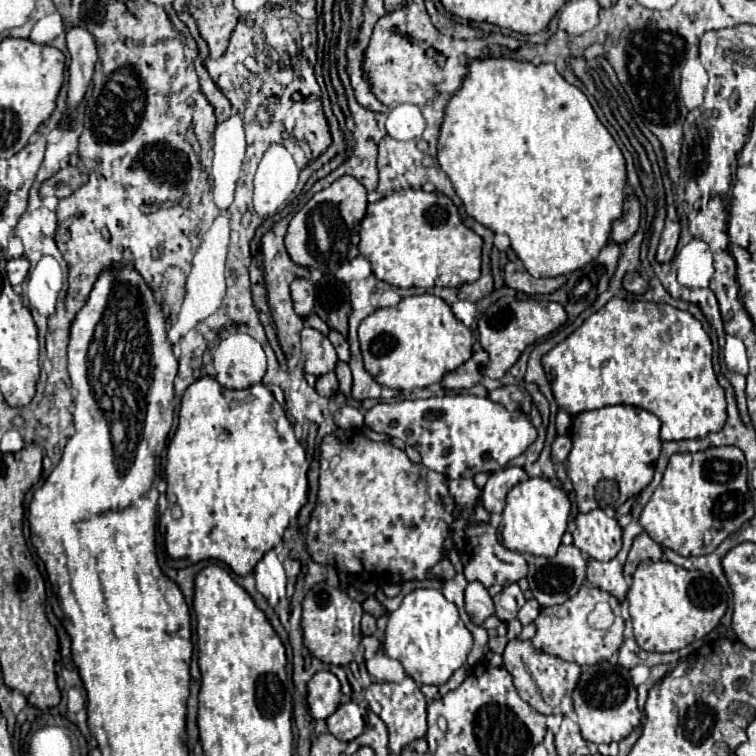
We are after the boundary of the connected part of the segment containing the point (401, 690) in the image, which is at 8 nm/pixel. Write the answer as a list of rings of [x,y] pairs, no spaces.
[[[404,678],[398,684],[390,684],[390,682],[374,682],[366,688],[366,702],[370,706],[370,710],[374,714],[378,714],[384,724],[388,726],[388,734],[390,734],[390,742],[388,748],[394,754],[400,754],[400,750],[418,738],[424,738],[426,734],[426,700],[420,694],[416,682],[412,678]]]

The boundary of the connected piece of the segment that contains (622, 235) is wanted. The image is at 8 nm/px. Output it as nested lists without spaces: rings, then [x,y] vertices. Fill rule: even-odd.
[[[630,194],[624,202],[624,212],[622,216],[612,222],[612,232],[610,232],[610,242],[614,244],[624,244],[634,236],[640,224],[640,204],[634,194]]]

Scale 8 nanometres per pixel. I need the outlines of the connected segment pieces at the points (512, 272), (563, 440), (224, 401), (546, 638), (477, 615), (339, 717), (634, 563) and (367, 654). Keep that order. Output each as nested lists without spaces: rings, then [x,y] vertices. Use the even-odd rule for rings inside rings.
[[[508,262],[504,268],[504,282],[506,286],[520,290],[528,296],[538,296],[538,294],[552,294],[560,286],[564,286],[566,276],[556,276],[556,278],[534,278],[530,276],[520,264]]]
[[[558,436],[552,444],[552,460],[554,462],[564,462],[570,454],[570,448],[572,448],[570,436]]]
[[[210,376],[190,384],[182,396],[178,430],[168,444],[166,498],[172,512],[172,518],[170,510],[164,516],[168,520],[168,566],[180,570],[202,560],[220,560],[230,566],[236,576],[250,574],[260,558],[282,542],[284,530],[307,503],[309,468],[310,462],[294,436],[284,408],[264,384],[246,390],[226,390]]]
[[[588,582],[582,584],[580,592],[568,598],[564,604],[558,606],[548,606],[540,610],[540,616],[534,620],[536,624],[536,636],[532,638],[532,646],[536,652],[544,652],[550,656],[558,656],[566,662],[574,662],[578,666],[594,666],[602,660],[610,660],[612,654],[616,654],[624,642],[624,620],[620,616],[620,602],[602,590],[588,590]],[[598,592],[600,596],[592,596]],[[596,602],[608,602],[612,612],[614,612],[614,622],[606,630],[596,630],[588,624],[588,612],[594,608]]]
[[[468,582],[466,590],[464,590],[464,608],[470,616],[470,620],[476,626],[482,626],[492,614],[494,614],[494,604],[492,598],[488,594],[488,590],[484,586],[480,586],[480,582]]]
[[[356,702],[340,704],[338,710],[326,722],[328,722],[328,730],[338,740],[344,740],[344,742],[350,742],[350,740],[358,738],[366,728],[362,710],[360,710],[360,706]]]
[[[646,532],[640,534],[640,536],[636,538],[636,542],[632,544],[632,550],[630,550],[628,560],[626,560],[626,564],[624,564],[624,576],[630,578],[630,576],[636,572],[636,568],[638,568],[640,562],[644,562],[644,560],[654,560],[654,562],[658,562],[660,558],[662,558],[662,548],[660,548]]]
[[[364,636],[362,638],[362,656],[364,656],[364,660],[372,658],[378,652],[378,648],[380,648],[380,642],[378,642],[376,636]]]

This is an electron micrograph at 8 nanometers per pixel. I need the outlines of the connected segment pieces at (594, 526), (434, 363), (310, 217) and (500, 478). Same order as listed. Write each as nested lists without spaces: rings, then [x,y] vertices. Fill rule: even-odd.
[[[600,508],[588,514],[578,514],[572,536],[576,548],[600,562],[610,562],[622,548],[622,528],[616,518],[610,518]]]
[[[414,294],[402,298],[400,304],[392,308],[378,308],[374,314],[364,318],[364,322],[358,328],[358,338],[360,338],[360,350],[364,356],[366,370],[376,378],[378,384],[394,390],[426,388],[434,382],[440,382],[444,374],[452,372],[472,356],[472,344],[474,344],[474,336],[470,328],[466,328],[452,314],[450,306],[434,294]]]
[[[342,176],[334,184],[330,184],[326,190],[314,194],[294,214],[284,238],[284,244],[292,262],[304,268],[324,266],[328,274],[334,274],[338,266],[348,262],[348,254],[350,254],[350,260],[354,260],[360,254],[358,228],[366,216],[366,206],[368,206],[366,190],[352,176]]]
[[[507,467],[498,472],[492,472],[484,490],[482,490],[482,504],[484,508],[498,516],[504,510],[504,502],[506,502],[506,494],[518,482],[527,480],[529,477],[520,467]]]

